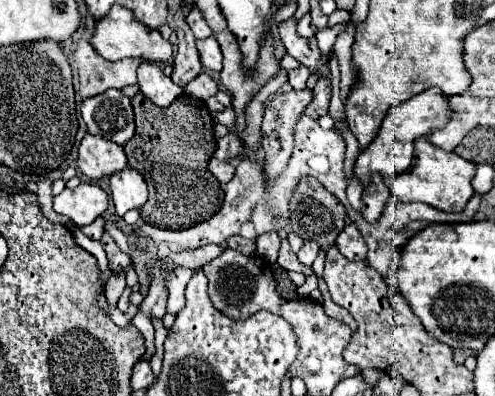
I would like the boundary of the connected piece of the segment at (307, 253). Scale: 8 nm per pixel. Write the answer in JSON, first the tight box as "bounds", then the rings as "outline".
{"bounds":[297,241,319,265],"outline":[[[305,241],[303,247],[301,247],[301,251],[297,253],[297,257],[299,257],[299,261],[303,265],[313,265],[313,261],[317,259],[317,255],[319,255],[319,245],[315,241]]]}

